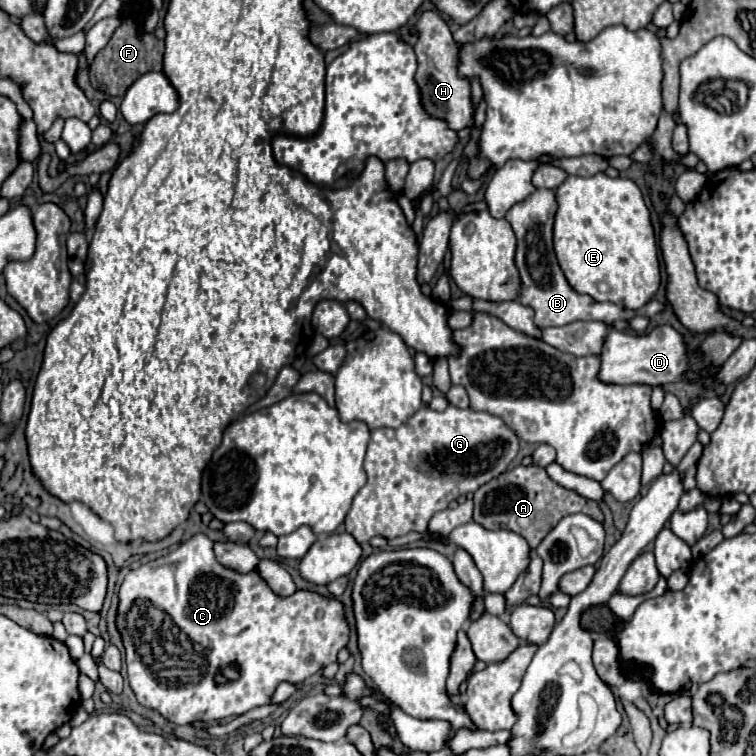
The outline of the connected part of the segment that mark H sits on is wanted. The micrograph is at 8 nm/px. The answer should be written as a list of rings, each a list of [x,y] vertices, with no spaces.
[[[423,11],[417,23],[411,25],[411,33],[417,35],[417,43],[413,45],[419,69],[415,75],[415,81],[421,87],[423,105],[429,115],[447,119],[449,127],[455,131],[461,131],[467,125],[473,125],[473,107],[471,107],[471,89],[469,81],[461,79],[457,73],[457,61],[459,61],[459,49],[453,41],[453,35],[449,31],[449,25],[435,13],[435,11]]]

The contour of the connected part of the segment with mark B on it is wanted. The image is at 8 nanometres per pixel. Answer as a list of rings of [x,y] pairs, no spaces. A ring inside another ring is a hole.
[[[537,189],[525,201],[513,205],[507,213],[507,221],[511,223],[515,237],[519,241],[527,241],[531,235],[529,251],[517,251],[515,253],[515,261],[517,261],[517,269],[519,269],[519,277],[521,277],[521,293],[519,293],[517,301],[535,311],[533,323],[539,329],[563,327],[563,325],[569,325],[573,321],[601,321],[611,329],[611,325],[617,319],[633,319],[635,315],[649,315],[651,317],[651,315],[664,309],[664,305],[656,299],[651,299],[639,311],[631,311],[631,309],[625,309],[625,307],[615,305],[615,303],[599,303],[589,295],[577,293],[567,283],[567,279],[565,279],[565,275],[557,263],[555,251],[553,251],[553,217],[555,217],[555,211],[557,211],[555,193],[549,189]]]

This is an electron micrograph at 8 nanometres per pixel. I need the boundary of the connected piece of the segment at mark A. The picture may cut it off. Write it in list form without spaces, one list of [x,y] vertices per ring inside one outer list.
[[[517,465],[493,481],[485,483],[475,491],[475,513],[473,519],[485,529],[509,529],[527,539],[531,547],[537,547],[545,535],[567,515],[587,513],[597,521],[603,521],[603,513],[597,501],[591,501],[575,491],[569,491],[555,481],[551,481],[543,467]]]

